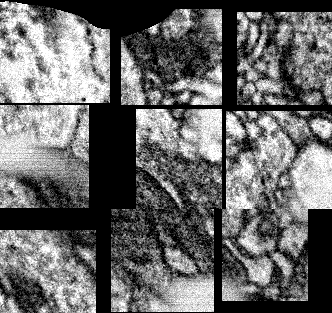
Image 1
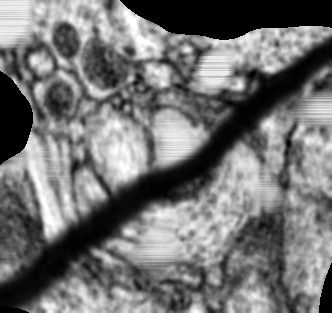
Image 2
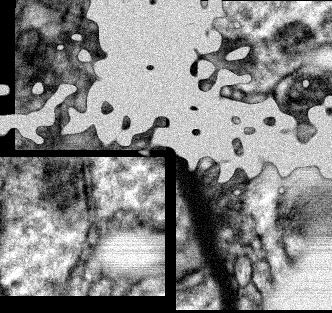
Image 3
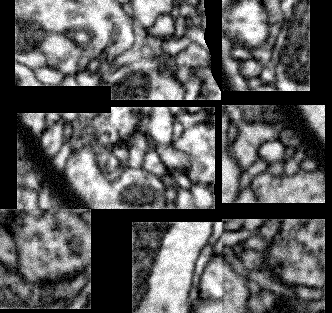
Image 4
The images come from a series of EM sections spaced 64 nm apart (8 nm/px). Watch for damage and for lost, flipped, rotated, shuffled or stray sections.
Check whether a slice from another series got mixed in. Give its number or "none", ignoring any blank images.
1

